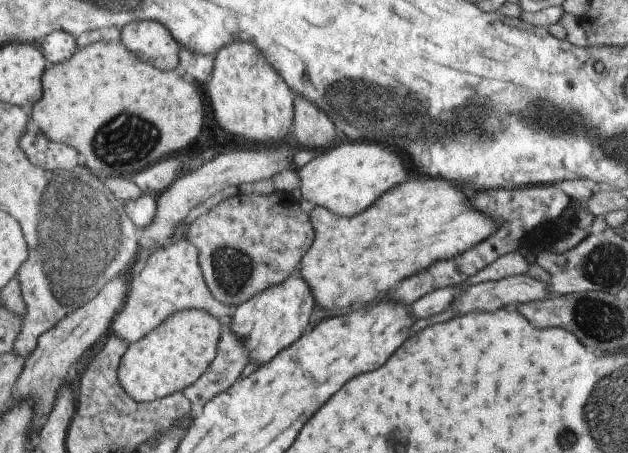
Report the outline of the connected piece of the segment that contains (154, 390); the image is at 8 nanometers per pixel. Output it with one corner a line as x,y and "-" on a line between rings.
186,310
170,316
156,332
140,344
132,344
120,364
120,384
140,404
156,402
192,388
216,362
224,334
222,320
206,310

